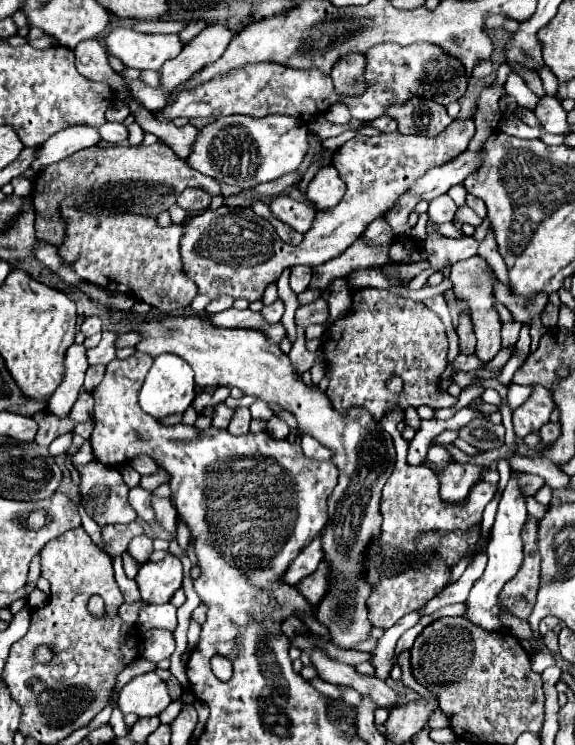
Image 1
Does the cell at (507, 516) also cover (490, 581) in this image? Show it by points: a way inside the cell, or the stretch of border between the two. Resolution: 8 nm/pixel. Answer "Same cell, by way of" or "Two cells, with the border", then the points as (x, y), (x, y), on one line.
Same cell, by way of (500, 550)

